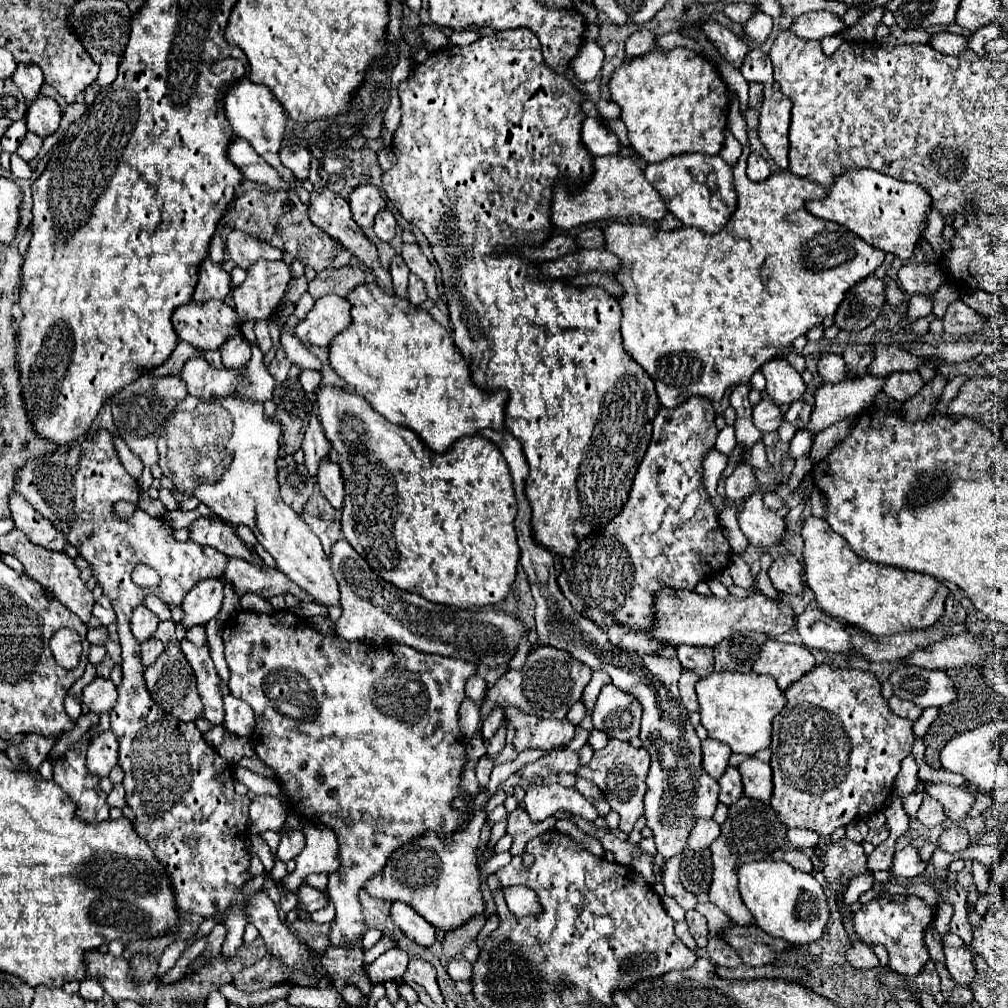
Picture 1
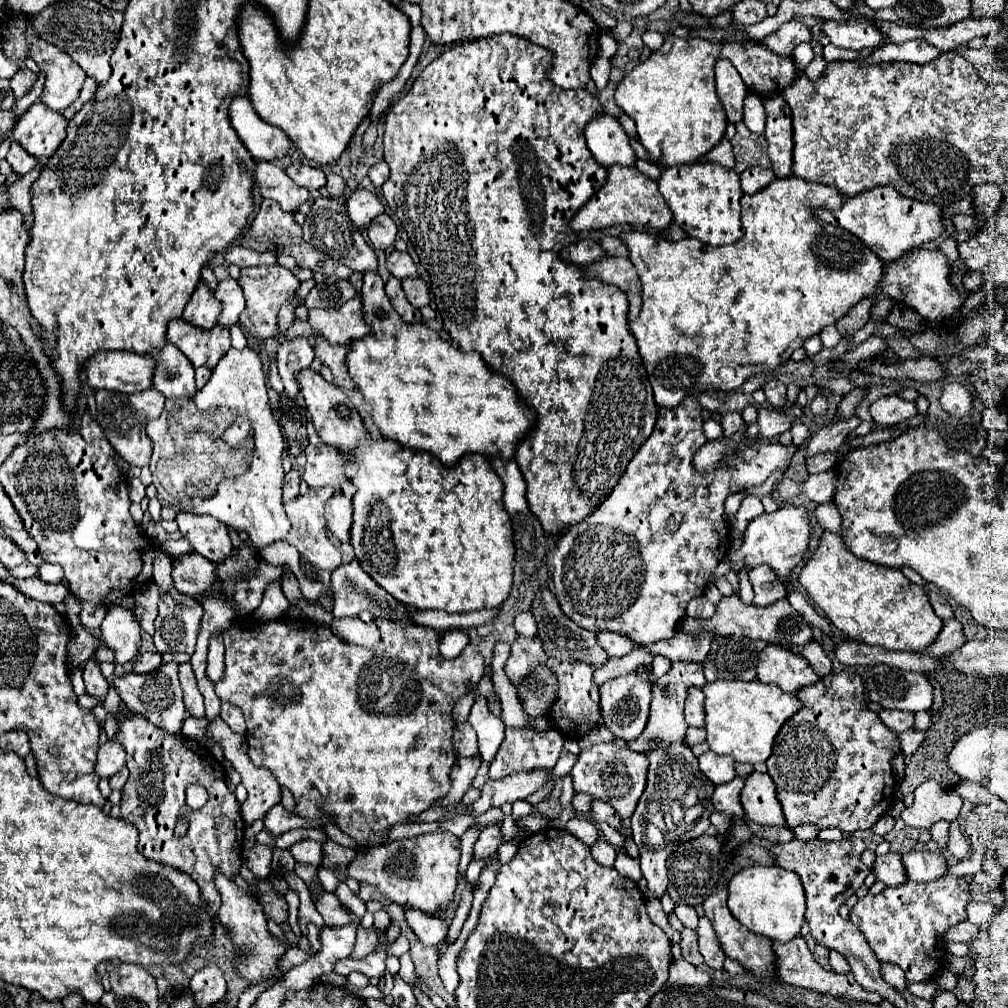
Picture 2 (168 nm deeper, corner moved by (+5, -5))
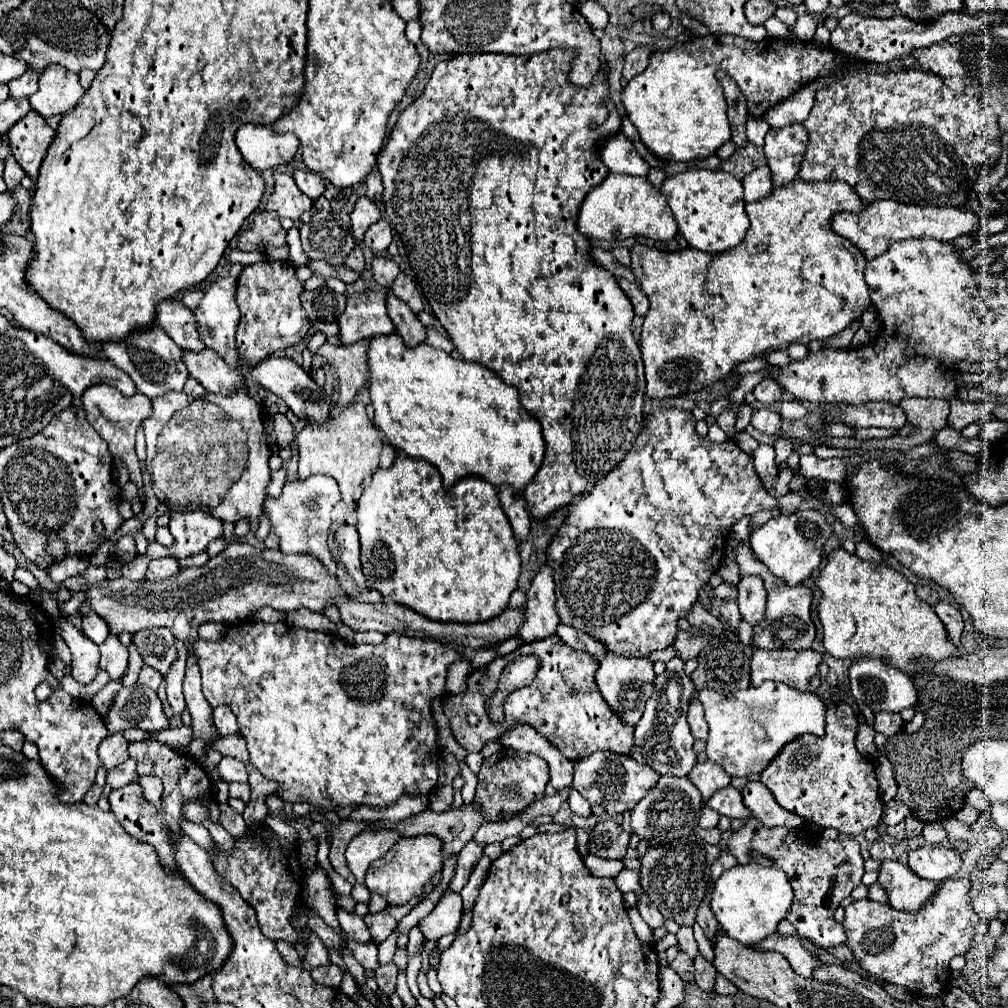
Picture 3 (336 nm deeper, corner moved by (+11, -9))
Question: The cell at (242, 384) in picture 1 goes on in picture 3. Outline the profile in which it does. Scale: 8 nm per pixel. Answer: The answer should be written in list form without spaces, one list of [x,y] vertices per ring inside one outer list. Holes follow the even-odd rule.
[[[154,324],[152,330],[138,332],[122,342],[102,344],[102,350],[108,360],[112,360],[120,370],[128,372],[138,392],[146,394],[148,398],[162,396],[170,390],[180,392],[188,380],[188,370],[180,358],[180,348],[176,348],[176,342],[158,324]]]

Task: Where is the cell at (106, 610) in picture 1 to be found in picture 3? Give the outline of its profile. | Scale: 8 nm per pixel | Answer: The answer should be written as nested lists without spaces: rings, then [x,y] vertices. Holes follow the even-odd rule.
[[[84,602],[84,604],[80,606],[80,616],[82,616],[82,632],[84,632],[90,640],[94,640],[96,644],[104,642],[106,636],[110,634],[108,624],[104,622],[104,618],[100,618],[100,616],[90,608],[88,602]]]

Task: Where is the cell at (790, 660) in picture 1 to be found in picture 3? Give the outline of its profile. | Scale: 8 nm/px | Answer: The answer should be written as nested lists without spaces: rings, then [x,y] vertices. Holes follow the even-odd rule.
[[[754,650],[750,660],[752,686],[774,680],[800,692],[816,692],[820,660],[822,656],[816,650]]]

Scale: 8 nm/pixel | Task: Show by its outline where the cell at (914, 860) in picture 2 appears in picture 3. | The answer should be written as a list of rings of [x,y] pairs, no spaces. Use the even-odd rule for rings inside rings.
[[[926,844],[908,854],[908,866],[916,876],[940,882],[954,876],[960,870],[962,860],[942,844]]]

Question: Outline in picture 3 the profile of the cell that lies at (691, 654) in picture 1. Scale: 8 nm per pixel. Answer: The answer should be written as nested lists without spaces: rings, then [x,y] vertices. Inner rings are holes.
[[[672,658],[670,662],[666,662],[666,670],[654,680],[654,692],[646,702],[644,716],[634,726],[634,744],[630,748],[630,756],[634,760],[652,766],[652,770],[656,770],[658,774],[668,776],[690,774],[692,766],[696,764],[696,752],[692,750],[694,736],[690,734],[686,722],[686,710],[694,692],[696,686],[692,684],[692,678],[684,672],[684,660]]]

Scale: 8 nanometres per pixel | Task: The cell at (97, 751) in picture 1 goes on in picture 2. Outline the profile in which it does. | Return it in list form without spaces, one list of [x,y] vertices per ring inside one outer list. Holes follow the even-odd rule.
[[[108,740],[98,750],[98,762],[96,762],[96,774],[100,778],[114,776],[122,766],[126,764],[126,752],[120,742]]]

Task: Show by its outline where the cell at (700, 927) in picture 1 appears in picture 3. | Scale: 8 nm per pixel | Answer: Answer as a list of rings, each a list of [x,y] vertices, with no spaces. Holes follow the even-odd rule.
[[[678,952],[678,956],[674,958],[674,962],[670,964],[678,974],[680,974],[680,978],[684,980],[684,982],[688,982],[688,980],[694,980],[694,972],[692,972],[692,958],[686,954],[686,952]]]

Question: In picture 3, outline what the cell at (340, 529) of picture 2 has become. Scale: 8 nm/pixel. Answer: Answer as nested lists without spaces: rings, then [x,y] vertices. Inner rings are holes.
[[[340,524],[334,534],[334,544],[338,550],[340,562],[346,566],[346,572],[356,580],[358,586],[366,586],[362,568],[360,568],[360,542],[358,542],[356,528],[350,524]]]

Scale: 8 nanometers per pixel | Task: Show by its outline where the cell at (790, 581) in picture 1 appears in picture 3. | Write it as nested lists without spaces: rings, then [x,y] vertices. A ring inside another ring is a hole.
[[[744,576],[738,584],[738,606],[740,606],[740,614],[748,624],[758,624],[764,616],[764,608],[766,608],[766,586],[764,580],[760,576]]]

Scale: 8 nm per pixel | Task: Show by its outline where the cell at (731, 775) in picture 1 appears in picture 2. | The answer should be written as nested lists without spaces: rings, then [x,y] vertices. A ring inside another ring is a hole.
[[[738,776],[732,782],[716,786],[714,794],[712,794],[714,808],[718,812],[732,816],[732,818],[744,818],[744,808],[742,808],[742,802],[740,802],[742,786],[744,786],[744,780],[738,778]]]

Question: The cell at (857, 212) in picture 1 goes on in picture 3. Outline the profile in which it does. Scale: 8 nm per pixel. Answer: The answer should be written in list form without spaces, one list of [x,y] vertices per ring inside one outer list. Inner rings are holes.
[[[874,200],[866,204],[860,212],[838,212],[832,220],[830,226],[836,234],[848,238],[864,256],[866,260],[874,260],[882,252],[888,250],[894,242],[906,240],[906,238],[934,238],[948,242],[956,236],[970,234],[978,230],[982,220],[962,208],[922,208],[922,206],[912,206],[912,204],[902,204],[894,200]]]

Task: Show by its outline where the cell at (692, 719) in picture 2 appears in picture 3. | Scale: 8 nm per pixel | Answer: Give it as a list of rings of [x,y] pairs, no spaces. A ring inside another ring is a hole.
[[[692,700],[690,702],[690,708],[688,708],[688,724],[690,724],[690,730],[692,730],[692,736],[694,738],[706,740],[708,726],[706,726],[706,720],[704,720],[704,708],[702,708],[702,704],[698,700]]]

